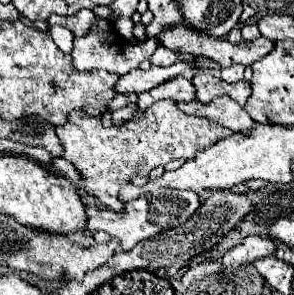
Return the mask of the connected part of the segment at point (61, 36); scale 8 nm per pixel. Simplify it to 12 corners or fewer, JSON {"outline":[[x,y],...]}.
{"outline":[[49,27],[49,35],[63,53],[73,49],[73,33],[65,27]]}

